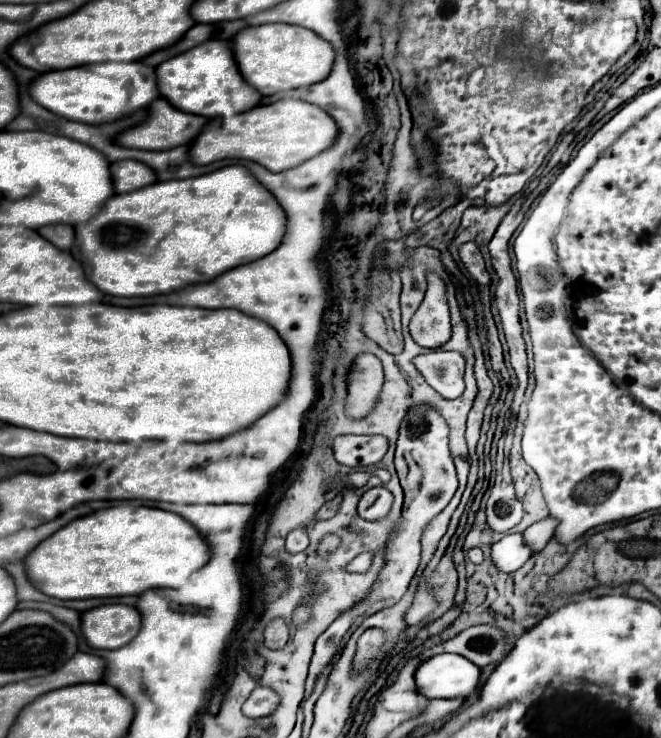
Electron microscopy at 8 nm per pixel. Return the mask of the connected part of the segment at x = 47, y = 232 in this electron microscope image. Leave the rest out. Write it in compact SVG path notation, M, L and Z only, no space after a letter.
M60 223L60 225L50 225L50 227L40 227L38 233L62 249L70 249L74 243L74 227L72 225Z

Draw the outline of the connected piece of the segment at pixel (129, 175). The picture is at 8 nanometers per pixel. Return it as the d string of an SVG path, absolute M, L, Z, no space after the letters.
M116 161L110 163L114 193L130 193L140 187L154 183L154 171L138 161Z

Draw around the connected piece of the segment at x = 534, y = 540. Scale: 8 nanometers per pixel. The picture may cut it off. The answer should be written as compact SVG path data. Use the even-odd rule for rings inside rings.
M546 517L546 519L530 525L530 527L522 533L524 543L526 543L534 553L538 553L538 551L542 551L542 549L546 547L546 543L552 539L554 529L556 529L556 521L554 521L552 517Z

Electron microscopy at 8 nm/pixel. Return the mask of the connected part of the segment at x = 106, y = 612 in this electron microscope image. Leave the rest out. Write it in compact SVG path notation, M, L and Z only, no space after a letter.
M100 605L80 615L80 629L94 649L118 649L140 631L140 615L128 605Z

